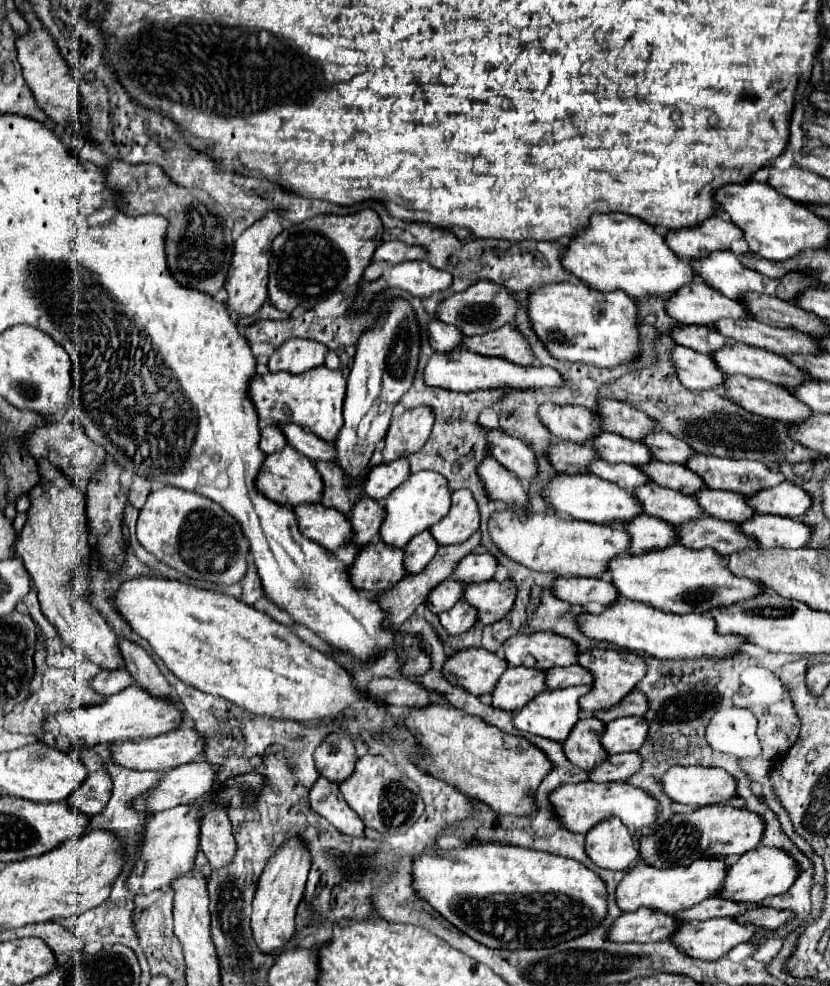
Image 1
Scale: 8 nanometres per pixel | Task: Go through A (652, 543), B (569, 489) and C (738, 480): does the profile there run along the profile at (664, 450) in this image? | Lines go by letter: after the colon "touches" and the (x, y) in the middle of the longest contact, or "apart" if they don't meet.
A: apart
B: apart
C: touches (690, 459)

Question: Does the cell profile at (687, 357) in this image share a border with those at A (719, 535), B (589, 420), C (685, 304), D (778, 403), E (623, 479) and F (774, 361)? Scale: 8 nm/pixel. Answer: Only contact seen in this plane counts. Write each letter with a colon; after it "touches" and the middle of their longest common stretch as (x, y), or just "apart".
A: apart
B: apart
C: apart
D: touches (724, 383)
E: apart
F: touches (717, 365)

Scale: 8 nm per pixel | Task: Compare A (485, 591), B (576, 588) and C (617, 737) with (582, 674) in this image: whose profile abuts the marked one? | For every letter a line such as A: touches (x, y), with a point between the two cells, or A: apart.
A: apart
B: apart
C: apart

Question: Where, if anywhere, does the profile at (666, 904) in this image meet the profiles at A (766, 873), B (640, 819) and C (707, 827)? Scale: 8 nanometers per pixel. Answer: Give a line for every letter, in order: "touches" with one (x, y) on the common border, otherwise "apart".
A: touches (725, 880)
B: apart
C: touches (679, 865)

